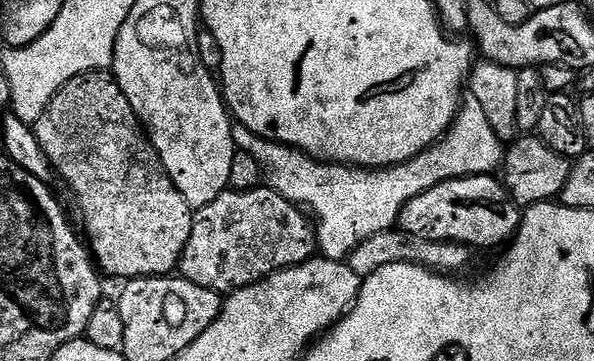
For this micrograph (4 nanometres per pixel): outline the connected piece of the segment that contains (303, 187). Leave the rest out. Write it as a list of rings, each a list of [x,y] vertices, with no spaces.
[[[471,95],[461,100],[460,109],[452,121],[452,126],[435,145],[429,147],[425,153],[419,153],[413,161],[407,161],[405,165],[392,165],[389,169],[362,169],[318,161],[301,153],[298,149],[275,141],[265,141],[257,133],[251,133],[245,125],[233,124],[232,138],[239,152],[254,155],[254,159],[260,164],[267,188],[273,189],[275,193],[291,201],[293,205],[303,207],[311,214],[316,224],[316,244],[319,256],[326,258],[330,263],[347,262],[349,255],[355,253],[362,243],[387,234],[387,229],[391,225],[393,228],[399,222],[402,207],[406,207],[410,199],[418,199],[418,195],[430,191],[430,187],[438,187],[438,183],[446,183],[463,177],[487,177],[495,174],[503,166],[506,152],[505,142],[500,141],[498,135],[494,133],[485,112],[482,111],[481,104]]]

